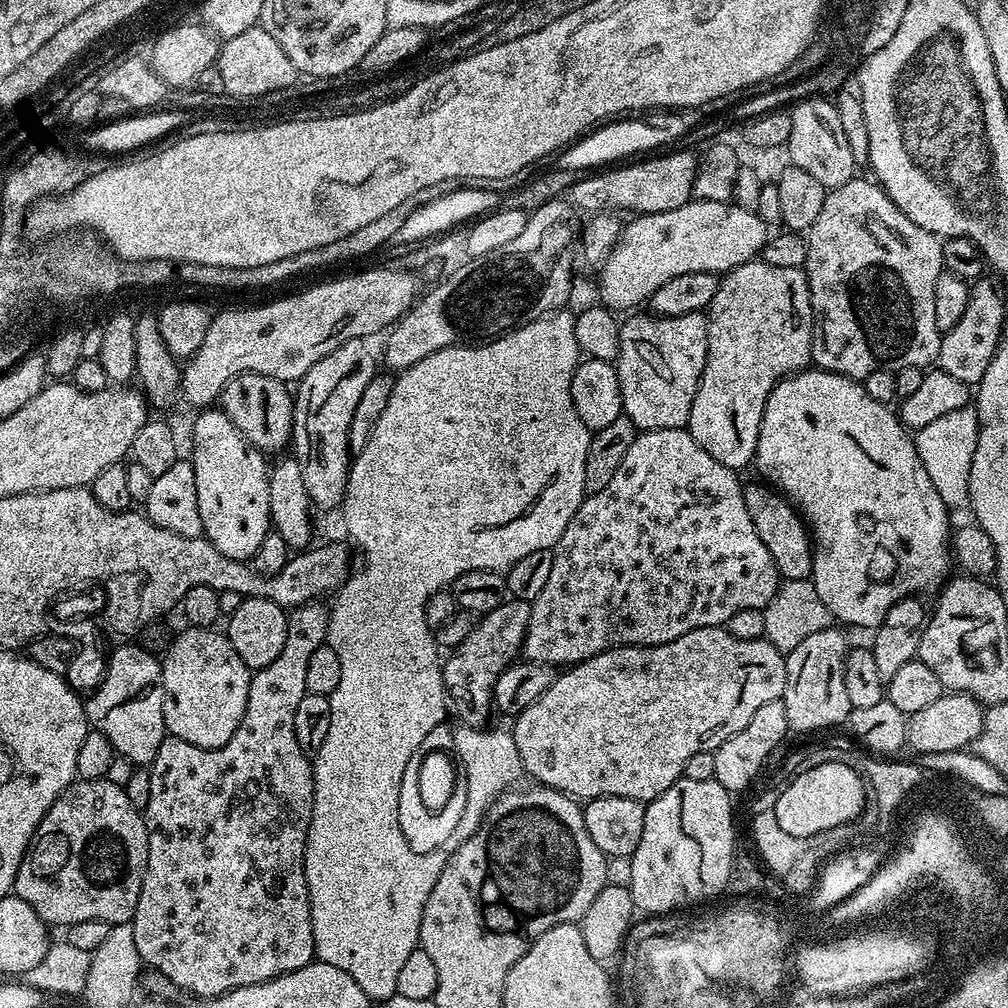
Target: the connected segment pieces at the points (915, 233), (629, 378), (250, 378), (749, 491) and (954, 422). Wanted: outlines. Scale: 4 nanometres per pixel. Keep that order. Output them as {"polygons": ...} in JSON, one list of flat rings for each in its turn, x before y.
{"polygons":[[[853,178,842,182,842,186,825,191,822,210,818,218,808,228,806,233,806,258,804,259,803,273,808,279,808,289,810,290,810,302,812,303,812,364,815,367,823,368,826,372,849,376,851,380,863,382,866,374,874,374,874,370,899,370,902,368,922,368,927,369,928,363,936,360,936,355,940,349,941,330,934,322,934,282,938,282,940,273,944,271,944,259,942,258,942,240,935,236,930,230,922,230,894,202,885,194,884,189,876,183,875,179,860,180]],[[691,312,690,314,682,314,681,316,657,316,655,314,647,314,648,316,636,316,640,314,632,314,627,321,626,319,620,326,620,345,618,346,618,358,614,362,616,373,618,374,618,386,620,387,620,397,622,398,622,412,630,418,630,422,634,422,634,426,638,430,649,432,650,430,674,430,675,428,687,428,688,419,690,418,690,406,694,402,694,394,698,390,698,382,702,378,704,373,704,367,706,366,706,354,708,353,708,318,704,312]],[[243,372,242,375,230,378,230,382,226,382,218,404,228,415,230,422,238,426,240,433,254,447,265,454,271,454,271,452,280,454,289,447,292,439,294,396,290,388,288,392,288,388,289,385,283,380,275,380,253,372]],[[761,481,758,482,750,485,747,483,743,487,743,502,754,524,755,532,770,550,781,579,792,581,809,579,812,575,814,550,805,521,779,491]],[[972,406,962,410,954,410,950,414,945,414,942,418,938,418,935,422,930,422,926,426,915,429,914,439,918,450,918,458,922,458,922,466,926,466,926,474,930,476,930,482,934,486,934,490,938,490,938,498,942,498,942,502,950,510,956,510,960,507,963,509,968,503,970,462,974,462,974,450,976,449,979,429,980,423,976,417,976,409]]]}

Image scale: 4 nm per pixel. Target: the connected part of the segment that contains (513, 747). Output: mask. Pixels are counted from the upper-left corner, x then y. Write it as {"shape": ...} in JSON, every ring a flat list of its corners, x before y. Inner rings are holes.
{"shape":[[460,726,455,729,456,749,460,755,463,775,466,777,466,791,462,796,462,815,458,818,456,834,452,837,450,844,452,848,462,846,474,833,479,830,480,825,484,822,484,816,488,813,488,808,500,797,500,793,507,792,509,788,517,783,519,776,525,775,524,764,520,761,518,746,514,742,511,731,504,732,484,732,480,726]]}

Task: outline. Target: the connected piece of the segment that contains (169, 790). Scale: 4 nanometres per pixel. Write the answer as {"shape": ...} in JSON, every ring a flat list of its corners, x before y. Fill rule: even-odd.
{"shape":[[313,602,304,604,301,608,291,609,282,654,278,654,278,658,274,658,270,666,253,671,250,694,246,698,246,714,242,714,242,722,238,722,238,730,234,730,234,738,230,738,226,746,199,748,190,746,190,742,182,742,176,736,168,736,162,746,158,746,158,754,147,769,150,774,150,802,146,802,142,815,148,831,148,861,142,878,142,890,138,894,138,906,130,923,141,961,147,967,149,964,154,971,161,972,170,983,177,984,182,991,193,992,191,995,196,998,221,996,235,988,254,986,258,982,290,974,313,963,316,955,310,918,312,907,304,869,304,851,314,802,314,778,309,753,304,752,302,746,298,746,298,738,294,738,294,710,298,710,298,702,302,702,306,692,306,670,310,667,310,658,314,655,314,650,318,650,318,646,322,646,328,639,329,609,325,605,323,608,322,605,323,603]]}

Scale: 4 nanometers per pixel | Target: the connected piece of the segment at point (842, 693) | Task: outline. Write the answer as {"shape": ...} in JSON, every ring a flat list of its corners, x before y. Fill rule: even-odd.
{"shape":[[840,626,823,628,818,634,810,634,799,646,787,653,786,686,783,701,786,706,786,718,789,729,796,732,820,732,823,728,832,728,835,724,843,725,853,707,846,695,844,677,844,659,850,651,850,643,844,637,845,629]]}

